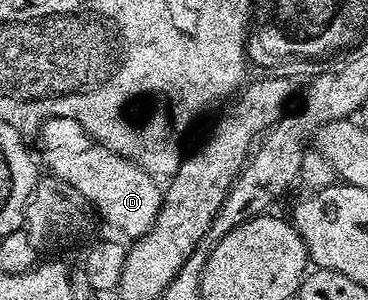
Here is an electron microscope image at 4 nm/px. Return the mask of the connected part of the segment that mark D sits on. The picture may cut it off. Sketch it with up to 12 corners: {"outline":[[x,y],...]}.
{"outline":[[73,118],[40,150],[128,240],[160,211],[161,187]]}

